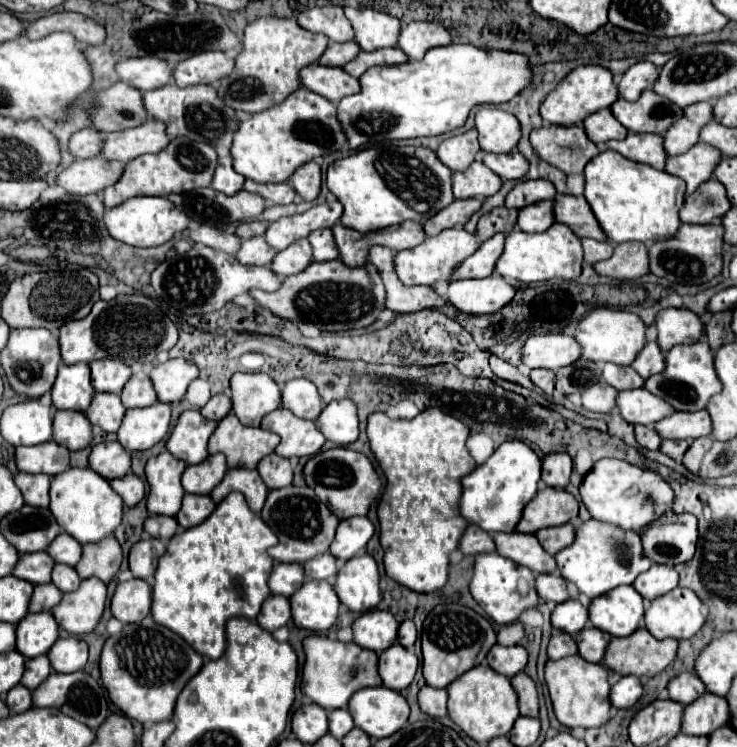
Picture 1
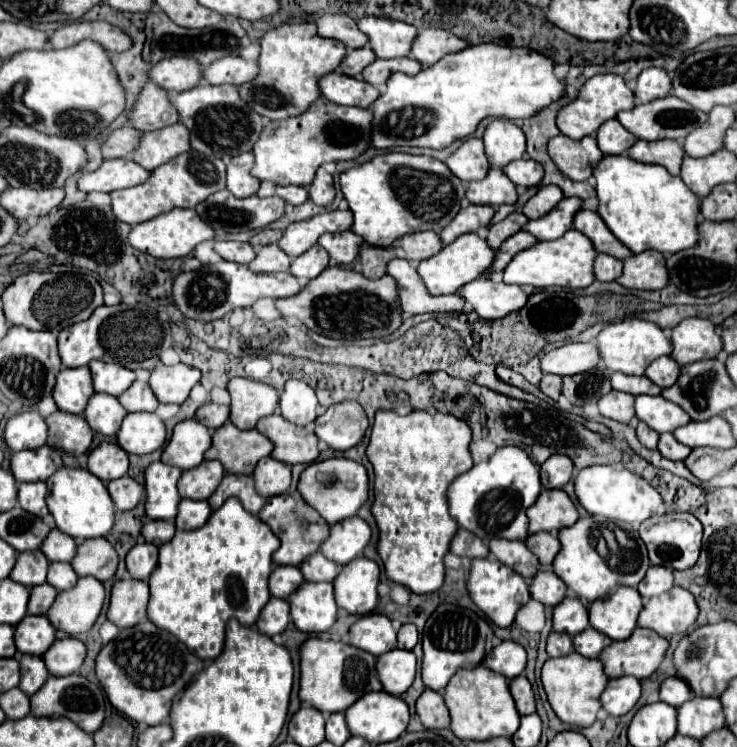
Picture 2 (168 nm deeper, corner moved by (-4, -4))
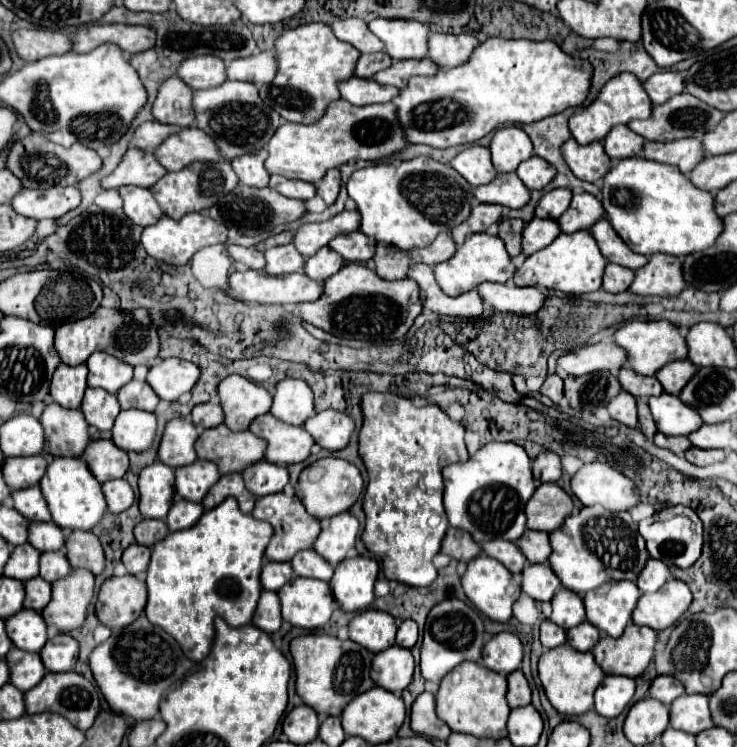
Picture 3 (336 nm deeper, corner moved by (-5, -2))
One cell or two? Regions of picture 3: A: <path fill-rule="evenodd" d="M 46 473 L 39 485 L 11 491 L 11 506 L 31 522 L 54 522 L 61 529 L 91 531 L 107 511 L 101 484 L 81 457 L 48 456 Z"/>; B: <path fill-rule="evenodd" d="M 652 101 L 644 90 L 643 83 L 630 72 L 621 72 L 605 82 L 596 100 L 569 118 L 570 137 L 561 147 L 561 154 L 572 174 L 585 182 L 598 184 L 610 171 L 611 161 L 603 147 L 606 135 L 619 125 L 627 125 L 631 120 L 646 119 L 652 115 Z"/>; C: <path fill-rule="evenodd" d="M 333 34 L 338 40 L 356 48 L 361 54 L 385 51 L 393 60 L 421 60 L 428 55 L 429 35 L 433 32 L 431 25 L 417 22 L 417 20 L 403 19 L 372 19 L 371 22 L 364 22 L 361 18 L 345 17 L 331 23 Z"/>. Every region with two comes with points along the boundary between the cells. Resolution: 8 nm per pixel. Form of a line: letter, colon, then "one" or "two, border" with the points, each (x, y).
A: two, border (39, 485), (38, 487), (47, 505), (51, 520)
B: two, border (571, 137), (583, 144), (598, 140), (601, 142)
C: two, border (368, 23), (367, 27), (381, 41), (384, 50)

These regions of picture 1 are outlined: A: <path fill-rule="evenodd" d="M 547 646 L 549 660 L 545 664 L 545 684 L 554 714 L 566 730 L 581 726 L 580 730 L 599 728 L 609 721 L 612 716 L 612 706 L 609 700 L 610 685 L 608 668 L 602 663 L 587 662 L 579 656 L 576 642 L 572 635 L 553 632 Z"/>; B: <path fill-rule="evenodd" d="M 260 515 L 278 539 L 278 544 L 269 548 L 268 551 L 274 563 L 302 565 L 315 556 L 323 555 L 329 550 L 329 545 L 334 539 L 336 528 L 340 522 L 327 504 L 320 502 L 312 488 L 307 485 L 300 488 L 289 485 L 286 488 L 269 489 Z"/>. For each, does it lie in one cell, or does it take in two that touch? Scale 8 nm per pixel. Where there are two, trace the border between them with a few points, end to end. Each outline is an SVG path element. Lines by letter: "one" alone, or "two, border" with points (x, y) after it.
A: two, border (577, 654), (574, 653), (559, 659), (549, 659)
B: one

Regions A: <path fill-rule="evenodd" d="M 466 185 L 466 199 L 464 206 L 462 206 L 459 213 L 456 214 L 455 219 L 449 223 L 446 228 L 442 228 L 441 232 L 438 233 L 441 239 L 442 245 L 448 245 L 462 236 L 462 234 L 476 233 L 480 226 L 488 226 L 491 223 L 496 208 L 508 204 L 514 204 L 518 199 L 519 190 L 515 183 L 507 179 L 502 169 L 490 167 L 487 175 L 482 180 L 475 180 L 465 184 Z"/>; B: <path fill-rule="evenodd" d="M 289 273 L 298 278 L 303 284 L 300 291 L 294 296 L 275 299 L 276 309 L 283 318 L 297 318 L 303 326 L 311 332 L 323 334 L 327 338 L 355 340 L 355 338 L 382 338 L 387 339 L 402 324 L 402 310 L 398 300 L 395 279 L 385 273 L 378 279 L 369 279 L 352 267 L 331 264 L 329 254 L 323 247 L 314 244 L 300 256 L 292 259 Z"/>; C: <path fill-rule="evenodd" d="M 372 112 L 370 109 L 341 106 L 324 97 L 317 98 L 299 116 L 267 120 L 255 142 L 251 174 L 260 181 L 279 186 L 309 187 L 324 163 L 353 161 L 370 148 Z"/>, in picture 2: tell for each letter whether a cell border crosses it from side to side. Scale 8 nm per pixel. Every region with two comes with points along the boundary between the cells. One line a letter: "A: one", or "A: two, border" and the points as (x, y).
A: two, border (467, 203), (488, 204), (495, 208)
B: two, border (331, 264), (327, 265), (315, 277), (304, 282)
C: one

